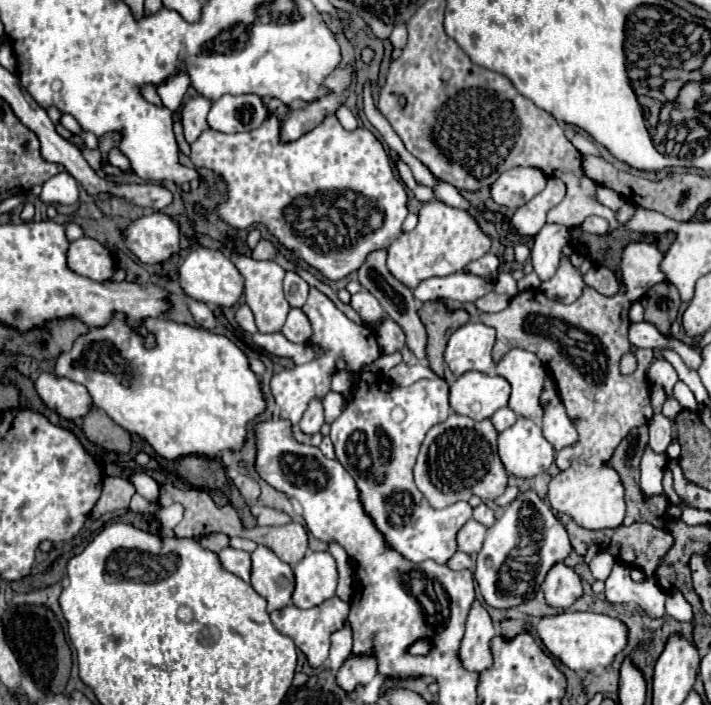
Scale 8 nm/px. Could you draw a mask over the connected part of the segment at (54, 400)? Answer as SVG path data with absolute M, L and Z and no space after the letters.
M54 372L40 374L36 380L36 390L48 408L68 420L80 420L92 404L92 398L82 384L60 378Z

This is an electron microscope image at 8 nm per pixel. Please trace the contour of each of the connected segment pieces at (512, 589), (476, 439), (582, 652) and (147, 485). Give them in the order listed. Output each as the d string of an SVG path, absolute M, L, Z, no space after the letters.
M526 490L522 492L502 514L502 518L496 520L496 524L492 528L488 528L484 546L480 550L480 556L476 558L476 570L474 570L474 578L478 582L480 594L484 598L484 602L492 608L498 610L508 610L514 606L520 606L526 600L532 600L540 588L540 584L544 582L548 570L556 564L556 562L564 562L568 558L568 554L572 552L572 544L568 540L568 532L564 530L564 526L558 522L558 518L552 514L552 510L538 498L538 494L534 490Z
M450 414L446 422L434 426L426 434L414 466L414 480L432 508L446 508L454 502L468 500L470 496L494 500L504 492L508 474L500 462L496 438L498 432L490 420L476 422L460 414Z
M562 612L558 616L544 616L534 628L548 652L574 672L608 668L628 644L628 628L624 622L594 612Z
M138 472L138 474L134 474L134 476L130 478L130 482L134 484L136 492L138 492L142 498L146 498L148 502L158 502L160 484L158 484L154 478L150 478L150 476L144 474L144 472Z

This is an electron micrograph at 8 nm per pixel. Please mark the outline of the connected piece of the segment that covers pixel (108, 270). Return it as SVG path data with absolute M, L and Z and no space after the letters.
M86 236L70 244L68 268L94 282L106 282L114 274L114 262L108 248Z

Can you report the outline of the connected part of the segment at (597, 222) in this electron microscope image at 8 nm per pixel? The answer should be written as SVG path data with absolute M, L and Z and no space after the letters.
M588 216L582 226L580 226L584 232L588 234L606 234L608 232L608 222L600 216Z

